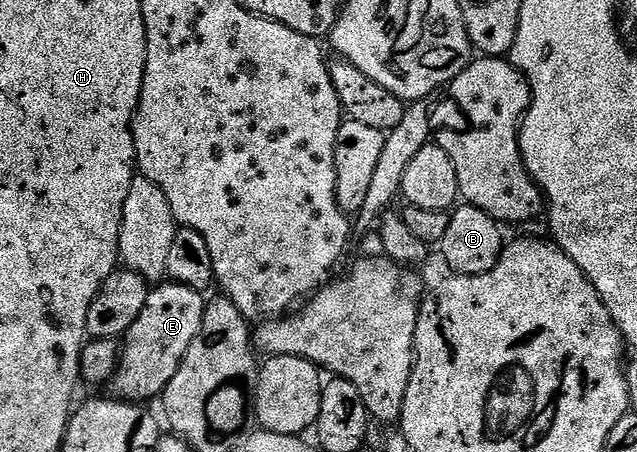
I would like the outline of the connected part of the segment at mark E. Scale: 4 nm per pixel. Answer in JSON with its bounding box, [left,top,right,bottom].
[111,281,206,403]

